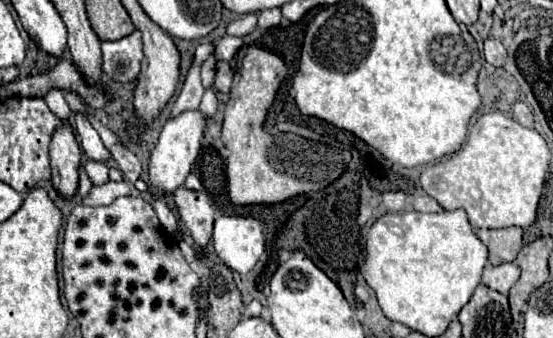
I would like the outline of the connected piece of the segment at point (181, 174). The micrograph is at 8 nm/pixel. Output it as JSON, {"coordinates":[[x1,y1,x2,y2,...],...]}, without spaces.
{"coordinates":[[185,110,177,116,173,116,161,130,159,142,155,150,151,152,151,162,149,162,149,176,151,184,157,186,161,192,171,194,175,188,183,186,187,174,191,172,199,150,201,150,201,140,207,132,207,116,201,110]]}

